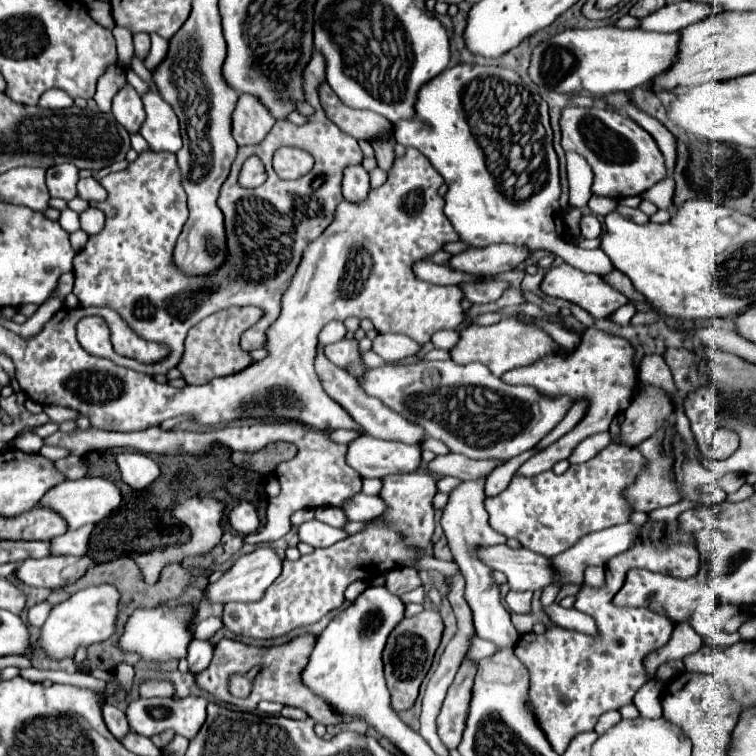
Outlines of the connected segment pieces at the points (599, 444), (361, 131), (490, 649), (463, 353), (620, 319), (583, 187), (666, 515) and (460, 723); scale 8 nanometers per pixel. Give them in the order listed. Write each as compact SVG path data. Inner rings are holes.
M609 432L593 434L593 436L581 440L581 442L573 448L573 452L571 452L571 456L569 456L569 462L571 462L571 464L585 464L585 462L589 462L591 458L595 458L603 448L607 448L609 444L611 444L611 434L609 434Z
M327 82L321 84L319 96L321 96L321 104L323 104L327 116L337 126L341 126L341 130L345 130L347 134L351 134L357 140L363 140L363 138L373 140L373 138L385 134L387 128L391 128L387 118L373 114L371 110L355 110L355 108L341 104L341 100L333 94L333 90L329 90Z
M475 636L475 638L471 640L471 648L469 648L467 656L473 658L475 662L479 662L483 656L493 656L497 650L499 650L499 648L497 648L493 642L489 642L489 640L481 640L481 638Z
M505 318L493 326L467 326L461 330L459 344L451 350L451 358L457 364L481 362L493 370L495 376L501 376L513 368L529 366L545 356L559 352L559 344L539 326L527 324L515 318Z
M625 304L625 306L621 306L621 308L611 316L611 320L617 322L617 324L629 324L629 320L633 318L635 312L637 312L635 304Z
M569 152L567 154L567 178L569 178L569 204L575 208L587 206L591 194L591 182L593 172L589 170L589 164L579 154Z
M681 500L673 506L665 506L665 508L657 508L653 512L649 512L651 520L659 520L659 522L671 522L671 520L677 520L681 512L689 510L689 508L695 508L697 502L691 502L691 500Z
M465 658L459 666L459 674L455 674L455 680L447 690L447 698L445 698L441 714L437 718L439 738L443 740L443 744L449 750L457 748L461 742L467 712L469 712L475 672L477 672L477 664L469 658Z

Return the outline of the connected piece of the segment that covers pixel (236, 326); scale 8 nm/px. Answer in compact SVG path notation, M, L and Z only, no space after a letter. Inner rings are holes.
M233 306L233 308L211 314L209 318L201 320L195 328L191 328L189 336L185 340L185 356L183 356L183 362L179 364L179 370L183 372L185 380L189 384L207 384L213 378L231 376L231 374L237 374L237 372L245 370L247 366L251 366L255 360L251 358L249 352L241 350L239 338L257 320L261 320L263 314L265 312L257 306L243 306L243 308Z

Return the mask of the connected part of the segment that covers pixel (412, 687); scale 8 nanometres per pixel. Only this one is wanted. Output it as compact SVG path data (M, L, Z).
M425 610L413 618L403 618L395 630L387 638L387 646L383 650L383 664L385 664L385 678L391 692L391 706L395 712L409 710L419 694L419 686L425 674L431 668L431 660L443 636L443 620L439 612Z

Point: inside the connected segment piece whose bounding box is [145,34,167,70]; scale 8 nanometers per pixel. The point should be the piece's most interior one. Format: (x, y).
(158, 44)

